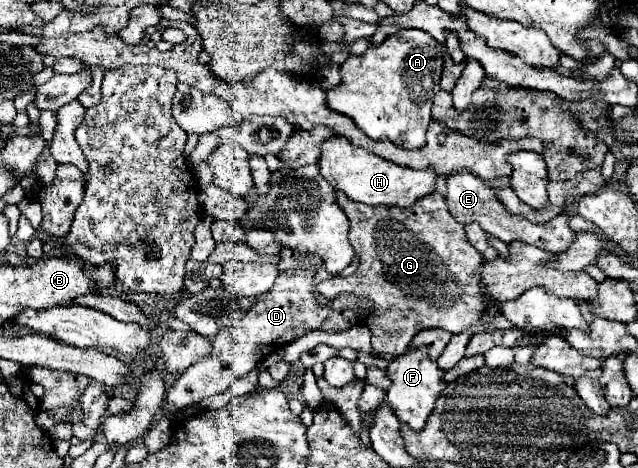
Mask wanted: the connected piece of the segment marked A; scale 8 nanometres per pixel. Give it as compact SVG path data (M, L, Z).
M400 30L362 56L348 56L340 66L340 76L340 84L326 92L330 110L352 118L372 140L388 136L408 148L424 146L432 98L440 90L442 76L442 50L432 36L422 30Z

